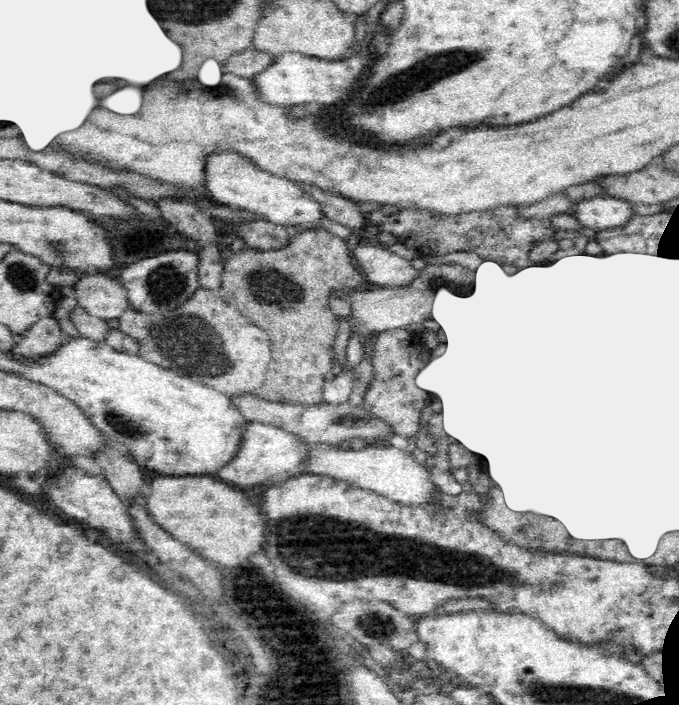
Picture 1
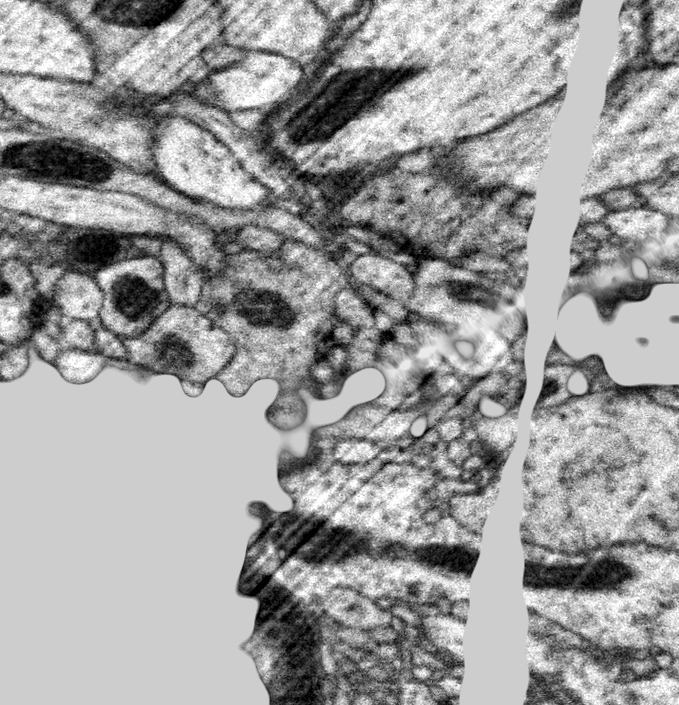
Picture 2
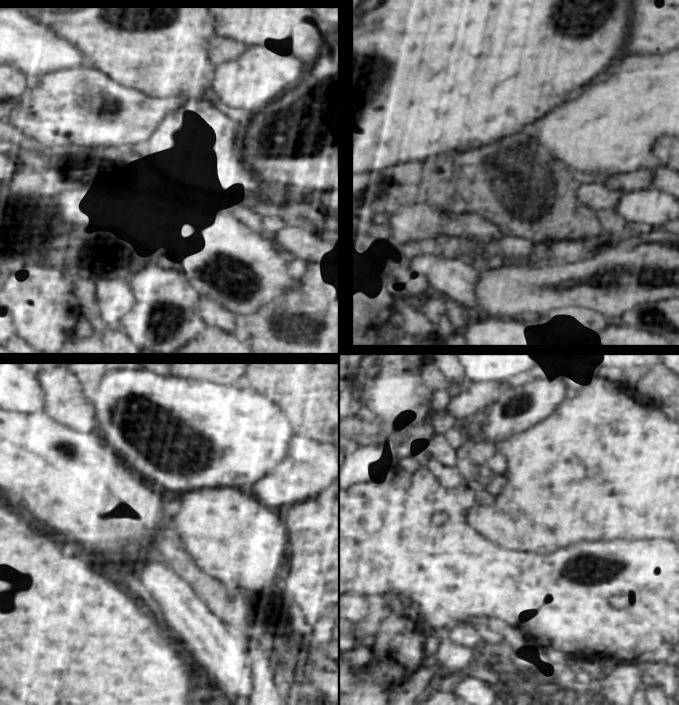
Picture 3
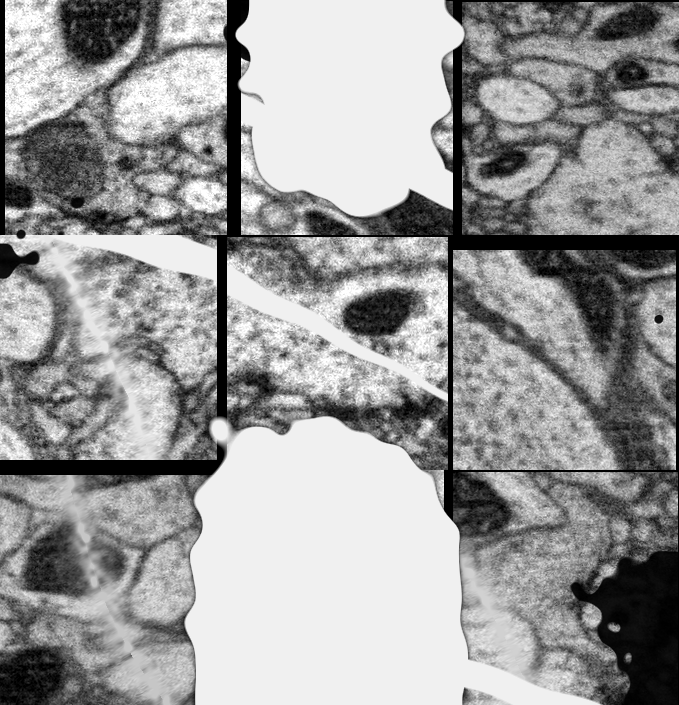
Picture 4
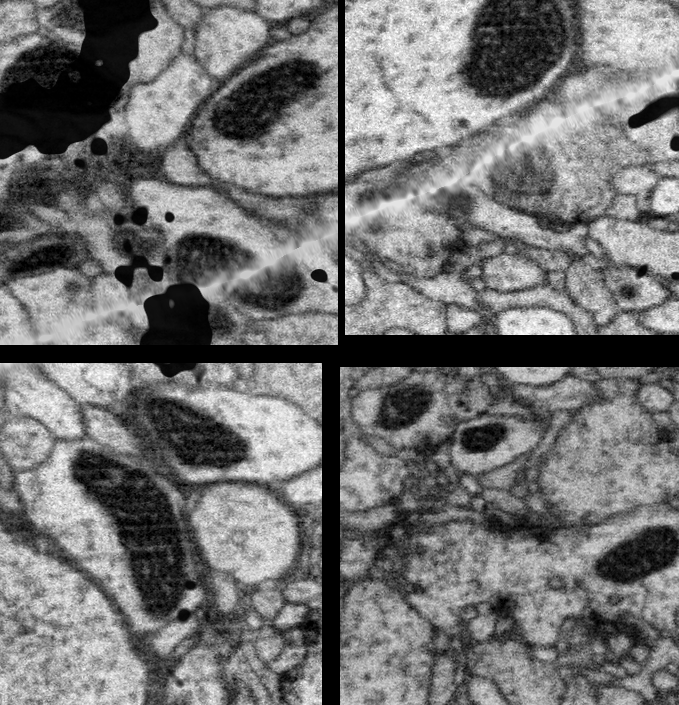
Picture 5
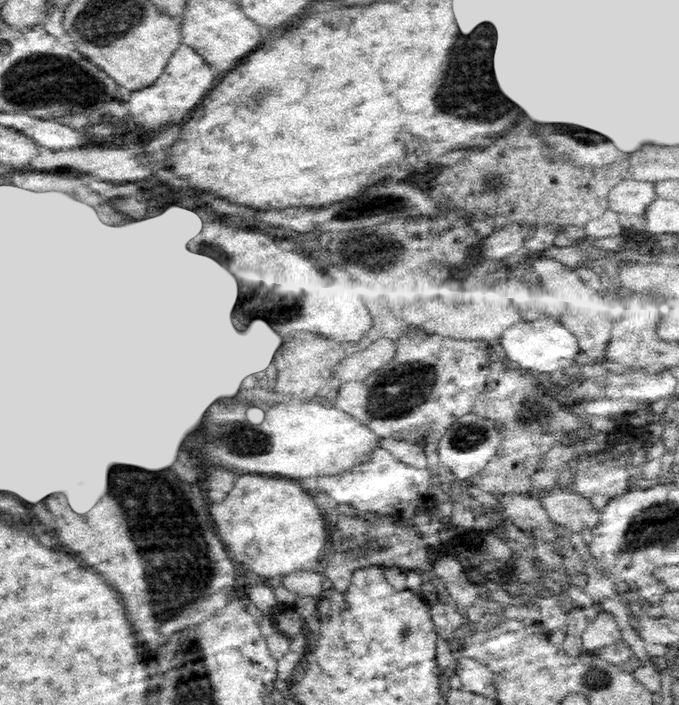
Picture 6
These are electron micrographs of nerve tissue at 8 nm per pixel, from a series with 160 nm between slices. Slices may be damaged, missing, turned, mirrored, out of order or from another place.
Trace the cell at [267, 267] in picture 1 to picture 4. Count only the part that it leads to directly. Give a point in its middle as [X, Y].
[545, 573]

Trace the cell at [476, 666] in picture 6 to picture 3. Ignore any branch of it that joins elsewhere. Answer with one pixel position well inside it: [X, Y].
[482, 695]

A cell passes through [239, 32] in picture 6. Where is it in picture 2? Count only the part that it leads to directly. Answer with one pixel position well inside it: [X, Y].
[262, 79]

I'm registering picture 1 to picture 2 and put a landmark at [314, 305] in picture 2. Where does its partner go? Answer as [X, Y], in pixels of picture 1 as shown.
[340, 303]

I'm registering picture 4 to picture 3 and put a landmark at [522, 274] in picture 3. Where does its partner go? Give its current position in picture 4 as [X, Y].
[519, 31]

